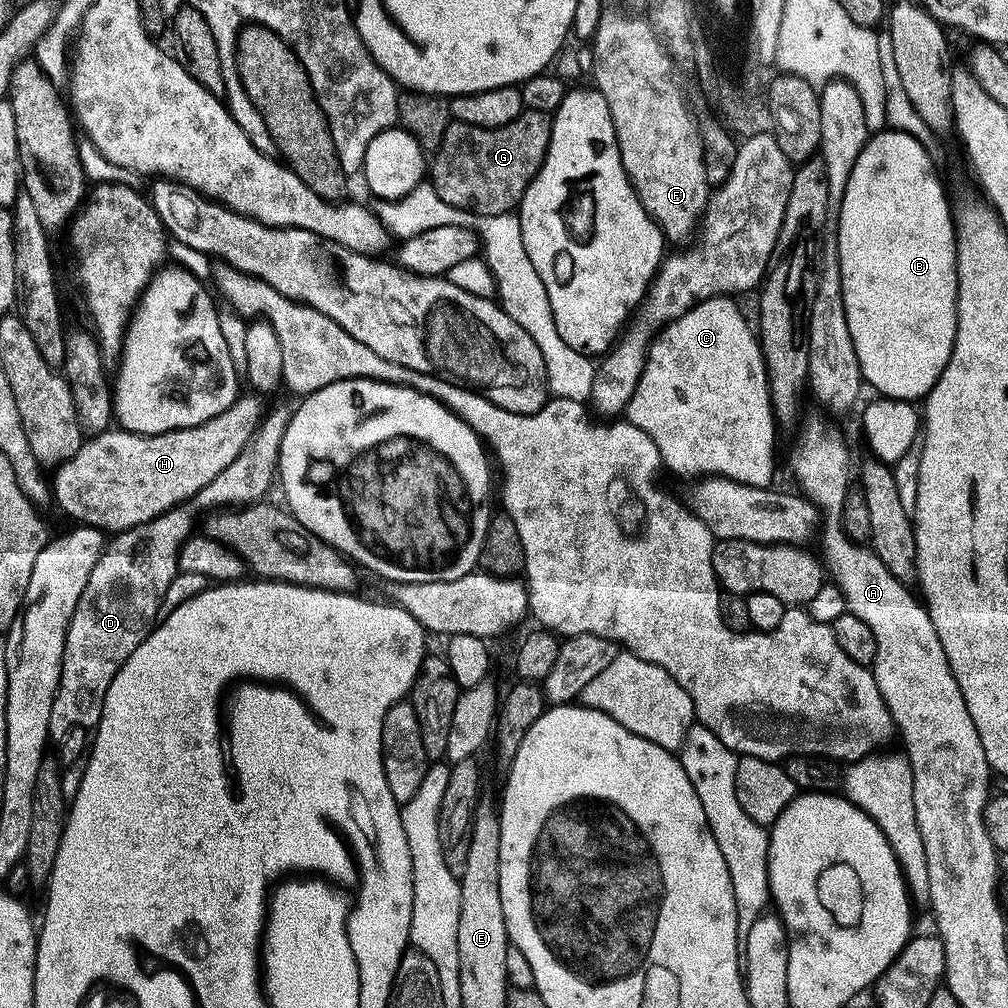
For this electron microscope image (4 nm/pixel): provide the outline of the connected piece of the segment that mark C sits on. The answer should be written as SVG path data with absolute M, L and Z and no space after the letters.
M717 298L698 304L683 316L680 320L673 320L653 339L652 347L648 349L648 365L642 374L640 388L634 394L634 398L628 403L626 413L627 423L638 426L654 442L660 451L660 459L668 464L680 476L696 476L692 478L711 478L722 476L726 480L737 480L739 484L749 484L755 488L772 488L772 475L776 472L776 432L778 433L778 421L772 402L772 390L768 379L768 368L764 363L764 350L755 331L748 329L744 316L736 306L737 301L732 298Z

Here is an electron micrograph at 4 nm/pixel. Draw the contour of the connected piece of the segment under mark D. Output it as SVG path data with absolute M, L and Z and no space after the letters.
M178 507L148 524L119 533L113 539L116 541L113 544L111 541L105 547L98 566L94 566L94 574L90 574L90 582L82 594L82 602L78 602L78 610L70 622L68 631L64 669L52 715L52 727L57 733L65 734L72 728L87 730L99 728L100 720L104 716L106 694L114 678L134 654L134 650L138 650L138 646L142 646L142 642L146 642L146 638L157 627L162 616L166 594L176 581L176 577L181 575L180 550L194 532L192 516L184 511L188 510Z

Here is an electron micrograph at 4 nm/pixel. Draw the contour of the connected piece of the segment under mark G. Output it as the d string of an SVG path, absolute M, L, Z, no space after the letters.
M525 110L510 126L494 131L452 123L430 168L430 184L442 202L476 216L515 213L548 157L552 122L547 112Z

